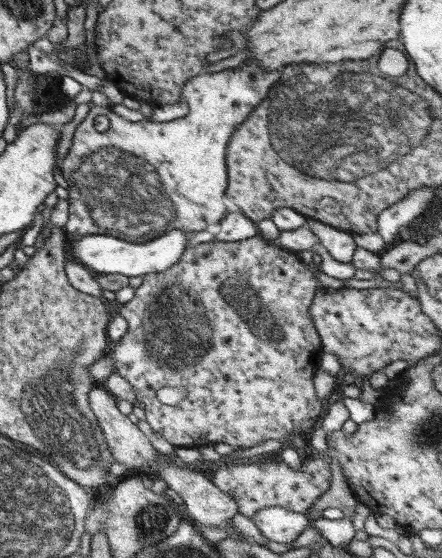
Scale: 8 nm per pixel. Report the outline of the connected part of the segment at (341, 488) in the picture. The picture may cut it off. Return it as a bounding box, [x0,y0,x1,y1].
[306,461,358,523]

